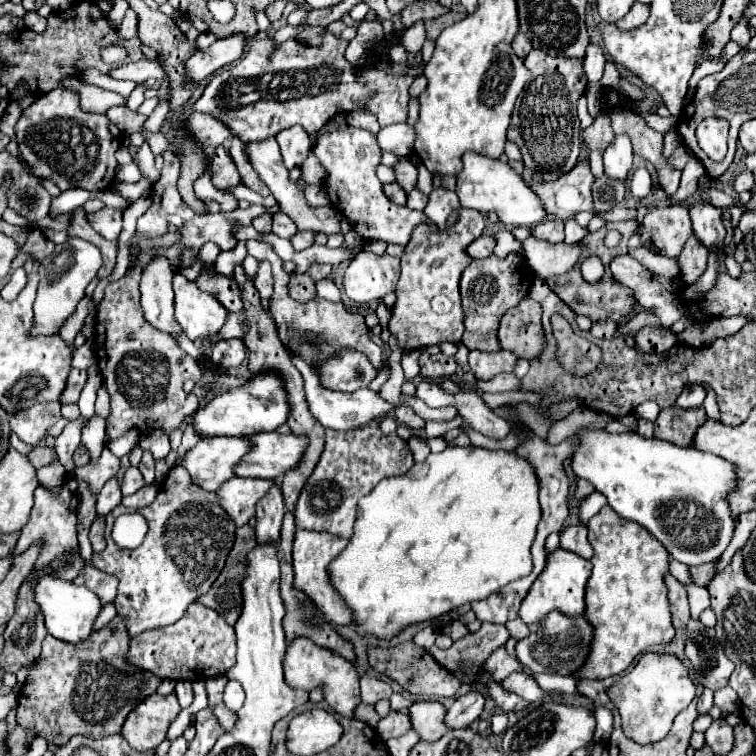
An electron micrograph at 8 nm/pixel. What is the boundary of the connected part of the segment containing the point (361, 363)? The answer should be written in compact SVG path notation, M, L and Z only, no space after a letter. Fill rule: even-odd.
M342 349L330 359L324 359L316 367L320 385L332 391L352 393L360 387L368 387L370 381L378 375L378 369L366 359L366 355L358 355L358 351ZM356 367L362 369L362 377L356 375Z

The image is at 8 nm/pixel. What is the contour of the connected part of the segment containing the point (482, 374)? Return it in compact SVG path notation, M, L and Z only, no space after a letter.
M502 349L498 353L482 353L482 351L470 351L468 355L468 365L474 373L476 379L482 379L482 381L488 381L492 379L494 375L502 373L502 371L514 371L516 367L516 359L510 351Z

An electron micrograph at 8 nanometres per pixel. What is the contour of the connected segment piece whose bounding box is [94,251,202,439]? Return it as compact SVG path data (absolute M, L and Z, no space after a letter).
M152 251L140 253L138 263L120 281L106 287L104 299L96 309L96 333L94 349L98 365L112 399L112 413L106 423L110 439L124 435L128 429L140 431L170 431L182 427L182 423L198 409L198 399L184 393L182 383L186 379L198 381L202 369L198 361L186 355L170 335L156 331L146 323L140 309L140 279L144 263L152 261Z

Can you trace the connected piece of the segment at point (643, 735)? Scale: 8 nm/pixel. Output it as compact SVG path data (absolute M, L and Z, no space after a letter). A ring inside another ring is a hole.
M668 653L642 655L636 667L624 677L620 677L620 681L614 687L608 689L608 697L620 711L624 735L640 745L650 745L654 741L660 741L664 735L668 735L674 717L684 707L690 705L695 695L696 687L688 677L688 669L682 665L680 659ZM684 691L688 699L682 699ZM676 695L680 699L676 699Z

